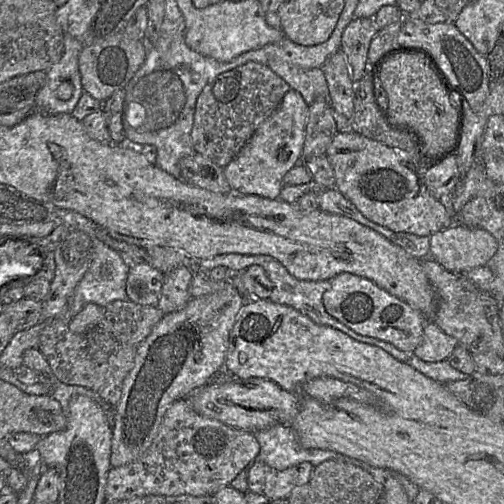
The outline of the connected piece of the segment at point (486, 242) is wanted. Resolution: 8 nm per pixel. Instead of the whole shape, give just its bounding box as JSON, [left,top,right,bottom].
[430,223,497,274]

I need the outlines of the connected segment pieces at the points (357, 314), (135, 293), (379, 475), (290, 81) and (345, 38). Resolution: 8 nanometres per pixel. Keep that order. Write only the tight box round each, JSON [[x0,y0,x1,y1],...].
[[322,272,426,352],[125,263,164,306],[255,425,420,501],[267,59,328,105],[340,18,377,84]]

